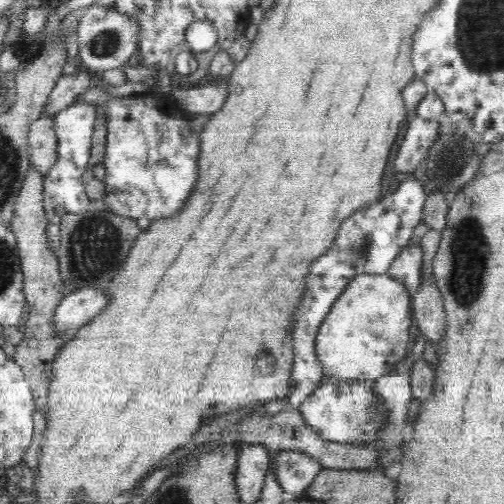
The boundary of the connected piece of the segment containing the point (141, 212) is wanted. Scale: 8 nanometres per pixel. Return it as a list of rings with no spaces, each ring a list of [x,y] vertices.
[[[136,94],[111,99],[96,109],[96,115],[106,119],[107,144],[103,159],[106,190],[102,200],[108,210],[130,219],[172,218],[170,214],[184,206],[198,176],[196,160],[201,138],[200,134],[191,133],[188,116],[146,106]]]

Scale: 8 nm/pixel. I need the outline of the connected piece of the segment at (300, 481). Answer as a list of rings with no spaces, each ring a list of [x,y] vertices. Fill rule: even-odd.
[[[270,450],[270,467],[275,463],[275,476],[284,492],[303,495],[314,482],[315,475],[323,470],[322,464],[310,455],[295,450]]]

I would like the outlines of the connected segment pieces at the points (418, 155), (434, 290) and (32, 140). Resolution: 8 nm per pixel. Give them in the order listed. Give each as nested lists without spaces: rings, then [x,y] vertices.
[[[413,115],[410,118],[394,166],[400,170],[399,175],[417,176],[427,150],[439,133],[439,119],[422,119]]]
[[[421,276],[418,290],[412,298],[411,308],[422,336],[437,349],[439,340],[444,336],[442,316],[445,304],[432,276],[429,283]]]
[[[43,112],[32,123],[29,130],[29,165],[36,167],[41,174],[47,175],[57,158],[57,138],[54,118]]]

